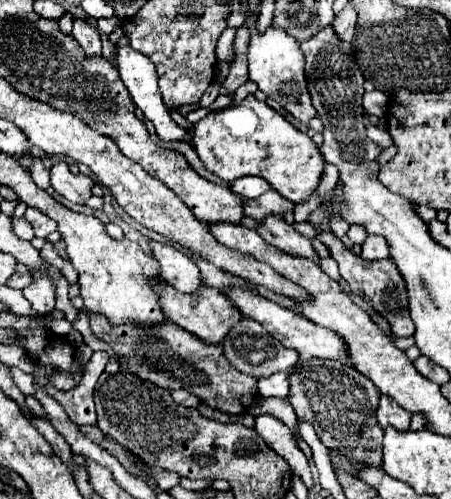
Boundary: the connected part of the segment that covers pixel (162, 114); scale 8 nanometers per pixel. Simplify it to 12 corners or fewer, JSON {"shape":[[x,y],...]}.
{"shape":[[130,46],[114,50],[134,104],[162,142],[190,142],[162,102],[154,64]]}

